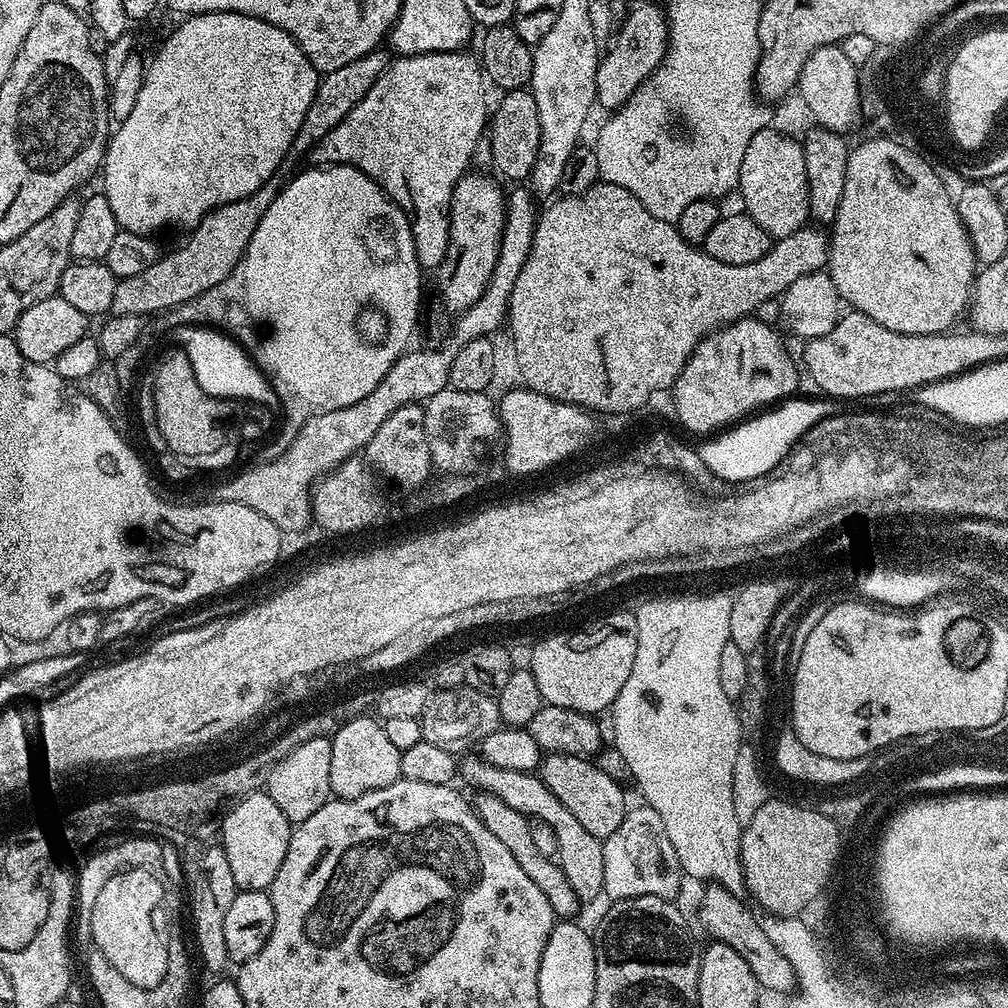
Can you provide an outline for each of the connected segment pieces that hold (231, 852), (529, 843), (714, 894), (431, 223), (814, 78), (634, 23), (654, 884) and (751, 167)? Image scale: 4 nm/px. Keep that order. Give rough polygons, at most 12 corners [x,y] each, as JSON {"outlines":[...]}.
{"outlines":[[[267,791],[232,804],[222,847],[239,891],[271,889],[293,825]],[[477,791],[477,818],[514,854],[557,917],[582,908],[559,863],[538,854],[529,817]],[[708,886],[700,916],[713,941],[746,958],[761,989],[797,987],[790,962],[741,897]],[[468,50],[393,59],[310,151],[366,174],[439,269],[486,136]],[[827,44],[802,66],[815,123],[848,134],[860,120],[858,65]],[[638,5],[601,55],[596,104],[620,108],[664,61],[665,13]],[[658,812],[604,840],[603,893],[673,901],[684,878]],[[769,126],[742,158],[743,211],[773,238],[809,223],[804,145]]]}

